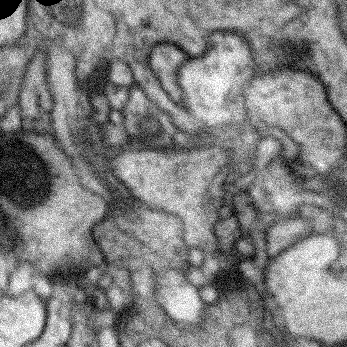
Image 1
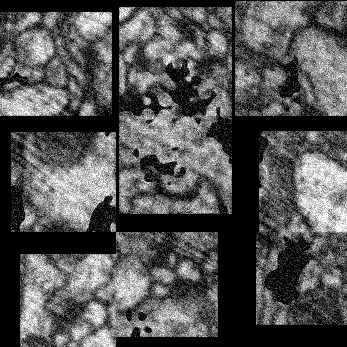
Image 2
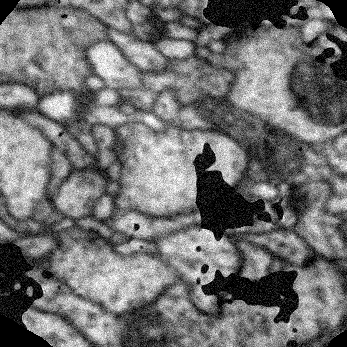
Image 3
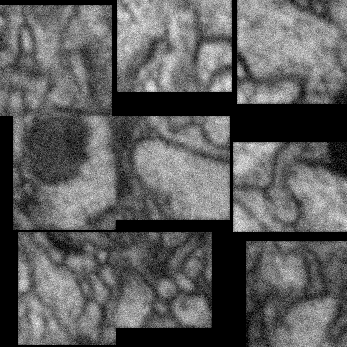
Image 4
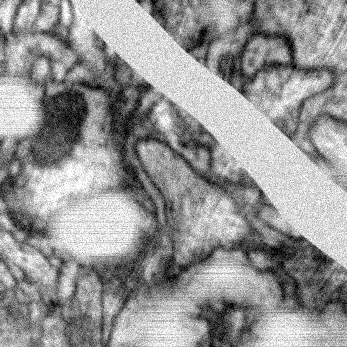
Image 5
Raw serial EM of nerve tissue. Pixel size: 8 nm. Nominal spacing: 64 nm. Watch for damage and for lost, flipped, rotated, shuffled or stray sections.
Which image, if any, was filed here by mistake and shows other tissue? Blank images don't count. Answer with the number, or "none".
none

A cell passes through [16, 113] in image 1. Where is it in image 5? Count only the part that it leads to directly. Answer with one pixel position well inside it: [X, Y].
[23, 49]

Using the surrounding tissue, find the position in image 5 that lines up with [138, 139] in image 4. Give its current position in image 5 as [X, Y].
[141, 135]

